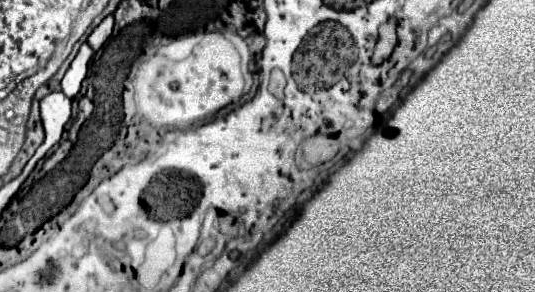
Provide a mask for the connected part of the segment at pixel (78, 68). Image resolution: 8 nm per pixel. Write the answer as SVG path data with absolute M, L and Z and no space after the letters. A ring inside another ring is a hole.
M83 43L81 49L79 49L79 53L77 53L77 57L73 59L71 67L67 69L67 73L65 73L63 81L61 81L61 89L63 89L63 93L69 99L73 99L79 93L81 83L83 83L83 79L87 75L87 65L89 65L91 55L93 55L91 49L87 49L87 43Z

